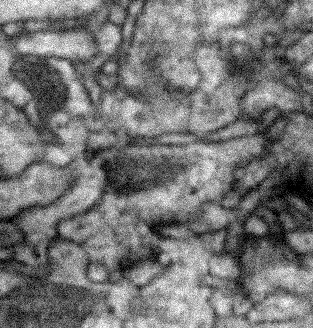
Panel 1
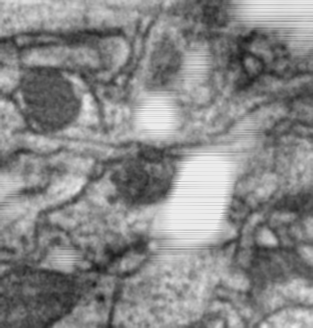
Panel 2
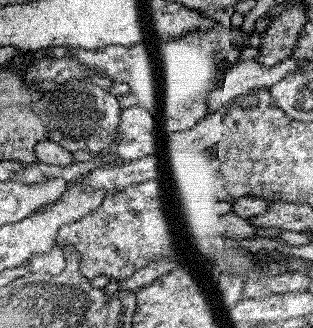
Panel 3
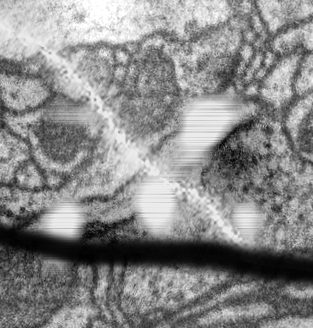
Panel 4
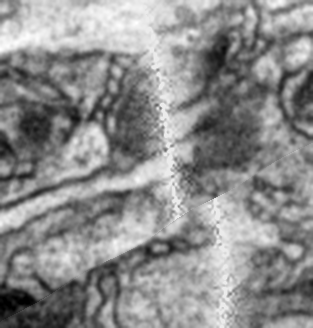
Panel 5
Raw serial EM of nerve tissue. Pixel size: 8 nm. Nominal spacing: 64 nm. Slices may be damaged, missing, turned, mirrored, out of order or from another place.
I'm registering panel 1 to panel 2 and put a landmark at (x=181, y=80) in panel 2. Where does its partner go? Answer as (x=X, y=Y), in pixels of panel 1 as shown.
(x=170, y=68)

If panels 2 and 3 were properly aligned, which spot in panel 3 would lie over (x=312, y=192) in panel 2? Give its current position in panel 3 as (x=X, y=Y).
(x=290, y=179)

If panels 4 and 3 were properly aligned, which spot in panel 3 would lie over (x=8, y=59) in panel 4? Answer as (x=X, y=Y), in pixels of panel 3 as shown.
(x=26, y=45)

